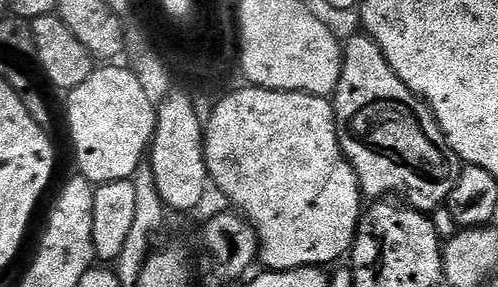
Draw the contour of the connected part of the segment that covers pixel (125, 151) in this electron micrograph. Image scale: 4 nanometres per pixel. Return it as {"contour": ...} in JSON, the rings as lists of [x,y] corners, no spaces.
{"contour":[[[106,63],[95,68],[93,73],[80,83],[80,87],[69,90],[66,101],[66,121],[70,124],[70,137],[74,140],[74,157],[78,160],[77,172],[95,186],[113,181],[128,181],[133,178],[140,163],[147,156],[157,127],[157,108],[147,98],[142,78],[130,69],[121,69],[118,63]]]}

